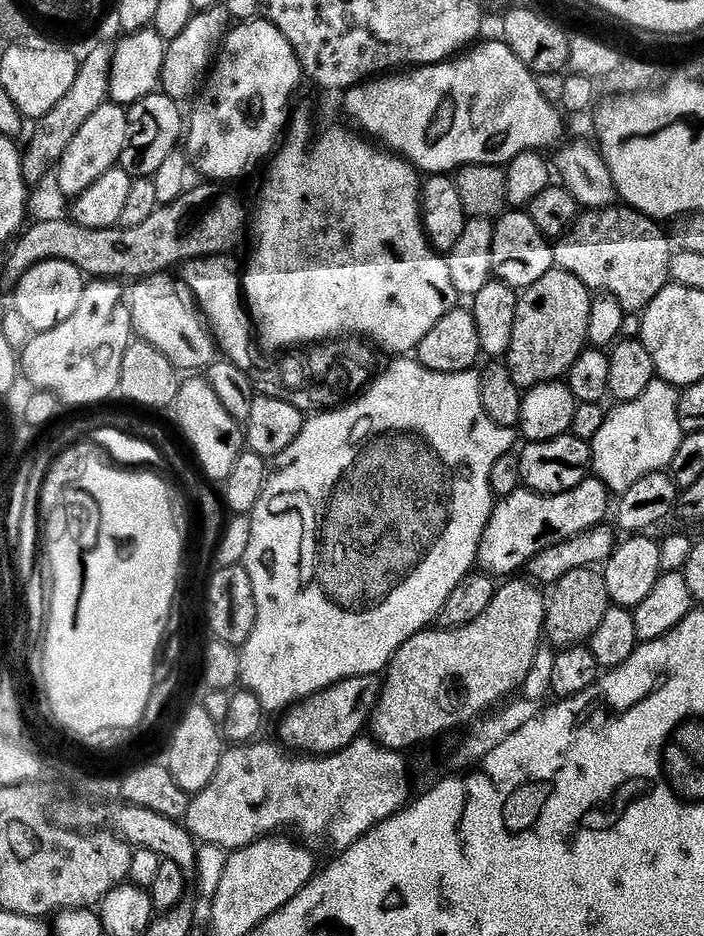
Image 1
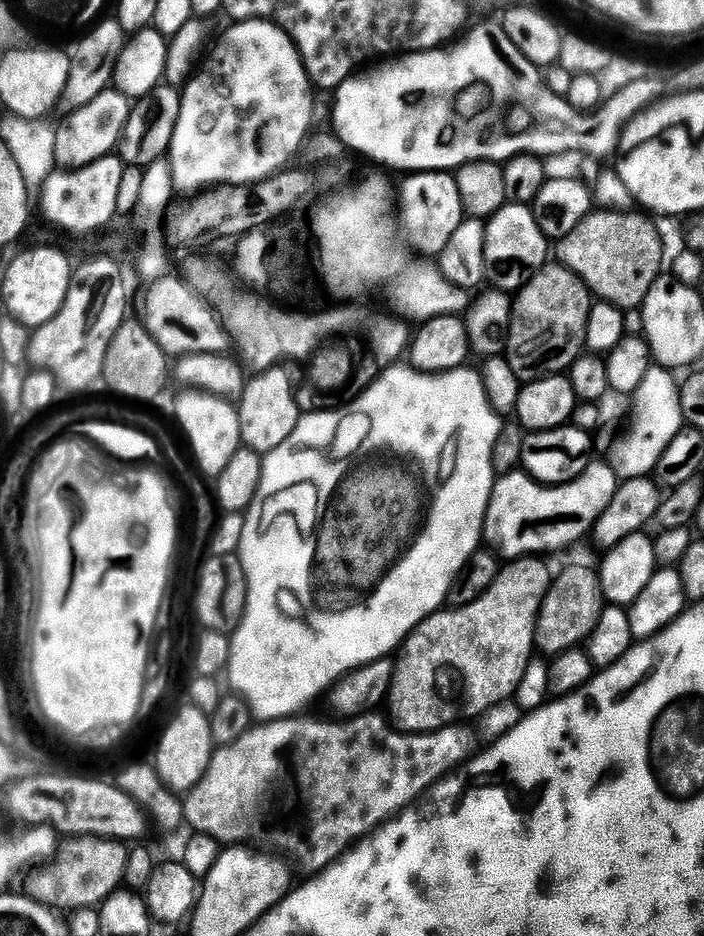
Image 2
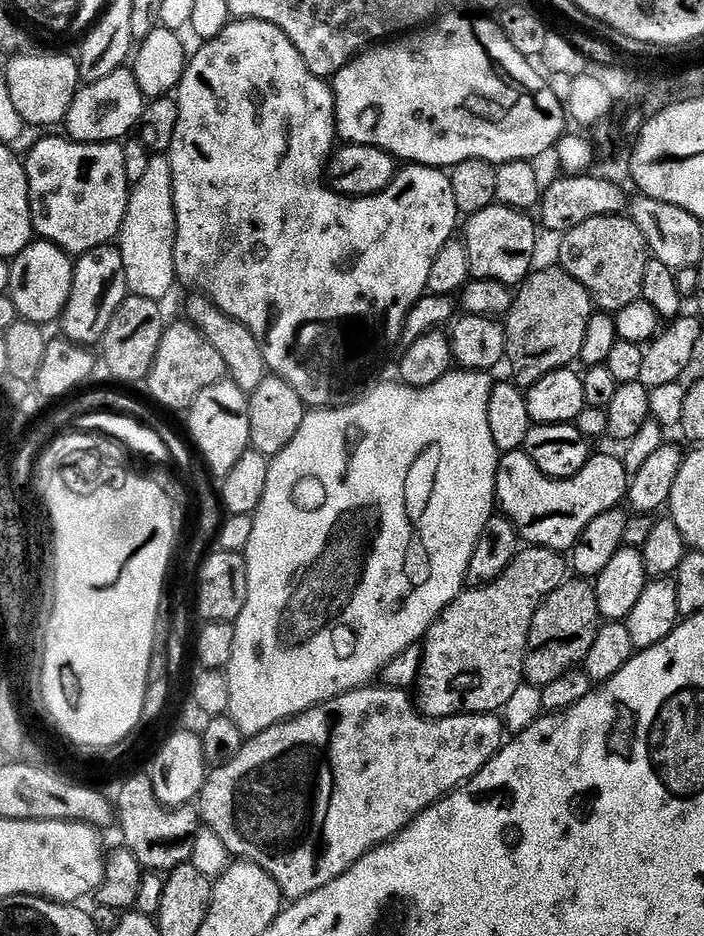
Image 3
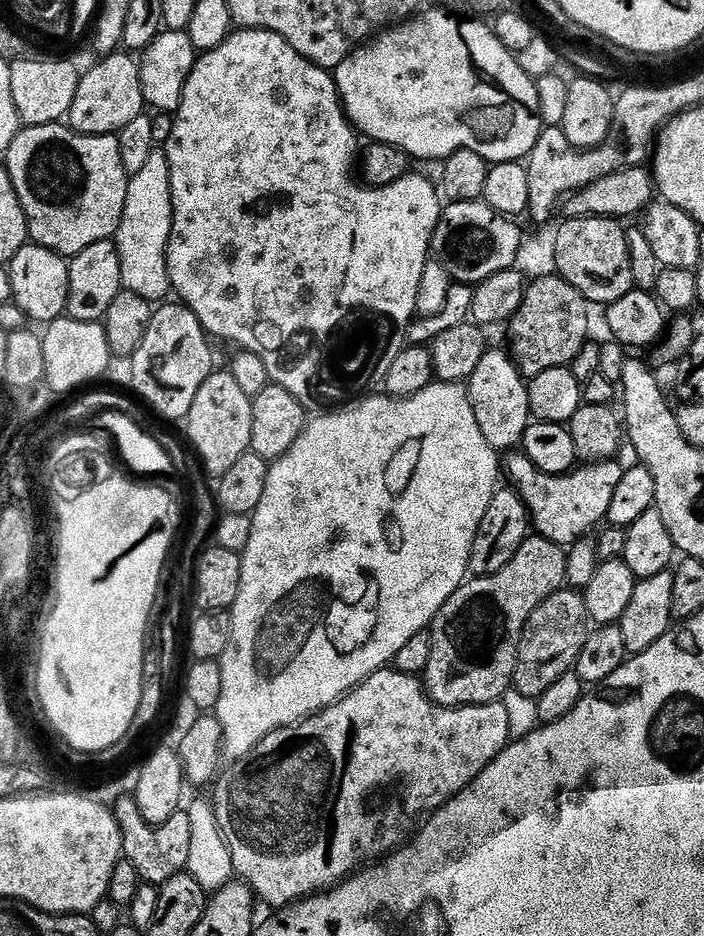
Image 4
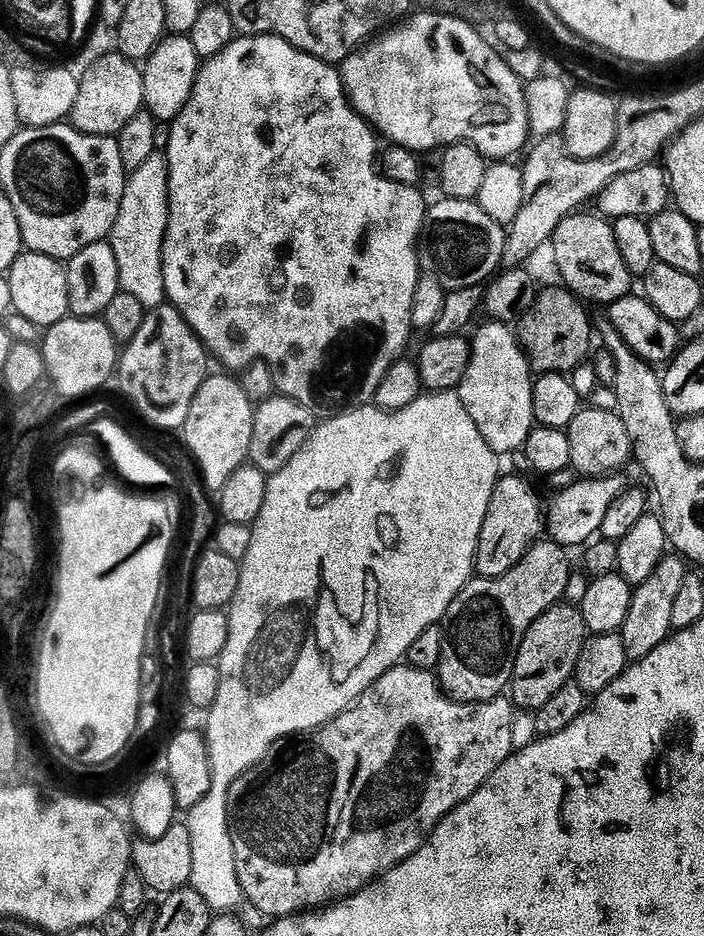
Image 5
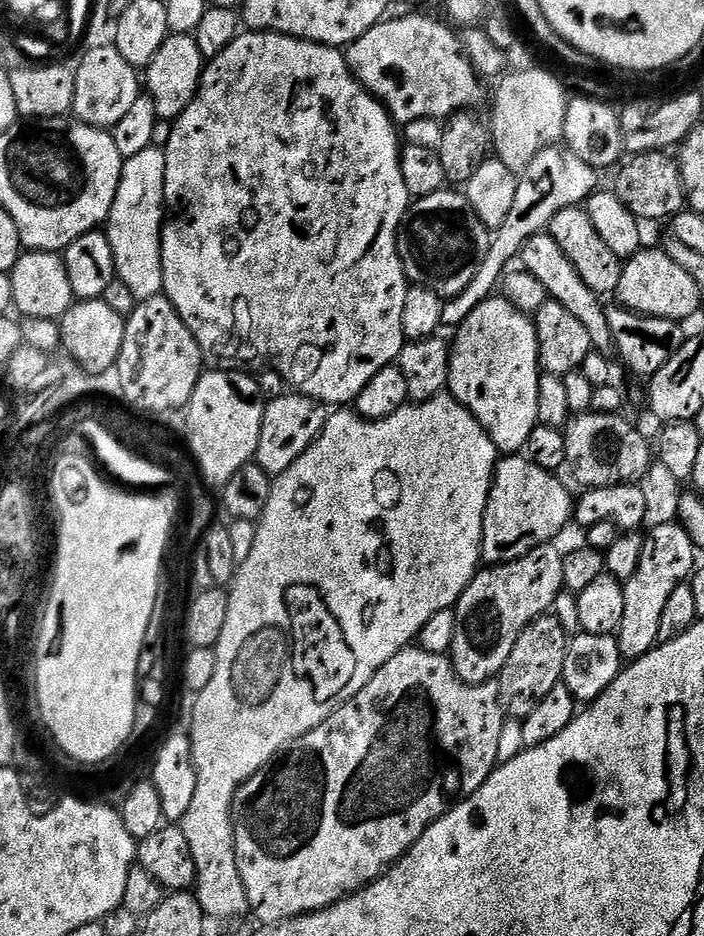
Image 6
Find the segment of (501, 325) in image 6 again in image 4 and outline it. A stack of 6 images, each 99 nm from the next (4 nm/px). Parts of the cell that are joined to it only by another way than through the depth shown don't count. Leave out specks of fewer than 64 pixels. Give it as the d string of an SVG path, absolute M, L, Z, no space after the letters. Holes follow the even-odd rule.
M489 350L482 362L478 362L478 370L474 370L472 377L466 381L466 387L472 400L474 418L478 418L478 426L489 446L497 450L515 449L523 441L524 431L530 423L528 384L520 375L516 361L507 351Z

